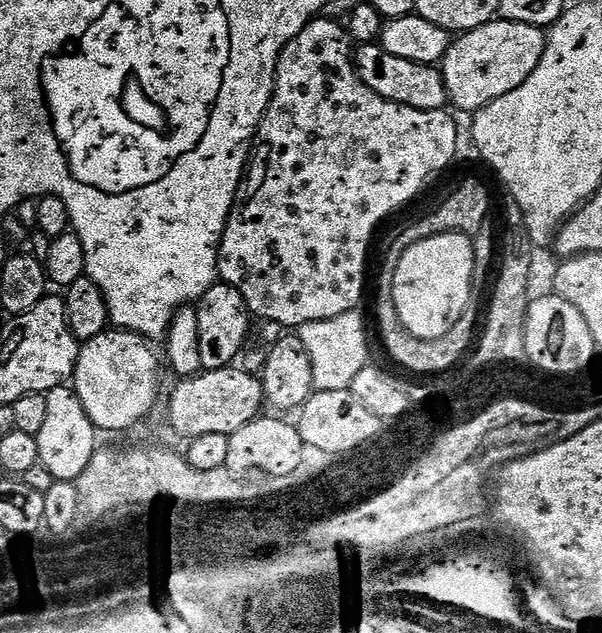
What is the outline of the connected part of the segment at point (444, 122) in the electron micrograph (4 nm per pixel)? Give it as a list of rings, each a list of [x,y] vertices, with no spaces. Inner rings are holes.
[[[317,17],[307,23],[296,37],[284,46],[284,52],[276,66],[276,87],[272,91],[272,100],[268,102],[266,113],[256,131],[246,174],[236,193],[236,204],[228,214],[224,235],[220,239],[220,256],[216,266],[219,278],[234,285],[234,289],[242,293],[249,312],[257,320],[281,323],[286,327],[284,329],[299,329],[310,321],[326,321],[330,317],[357,310],[364,299],[364,270],[368,267],[368,246],[372,243],[376,226],[387,215],[392,215],[399,207],[406,206],[427,185],[428,178],[446,170],[456,155],[456,123],[448,114],[447,110],[423,111],[378,97],[378,93],[367,87],[356,72],[354,44],[348,36],[347,26],[327,17]]]

